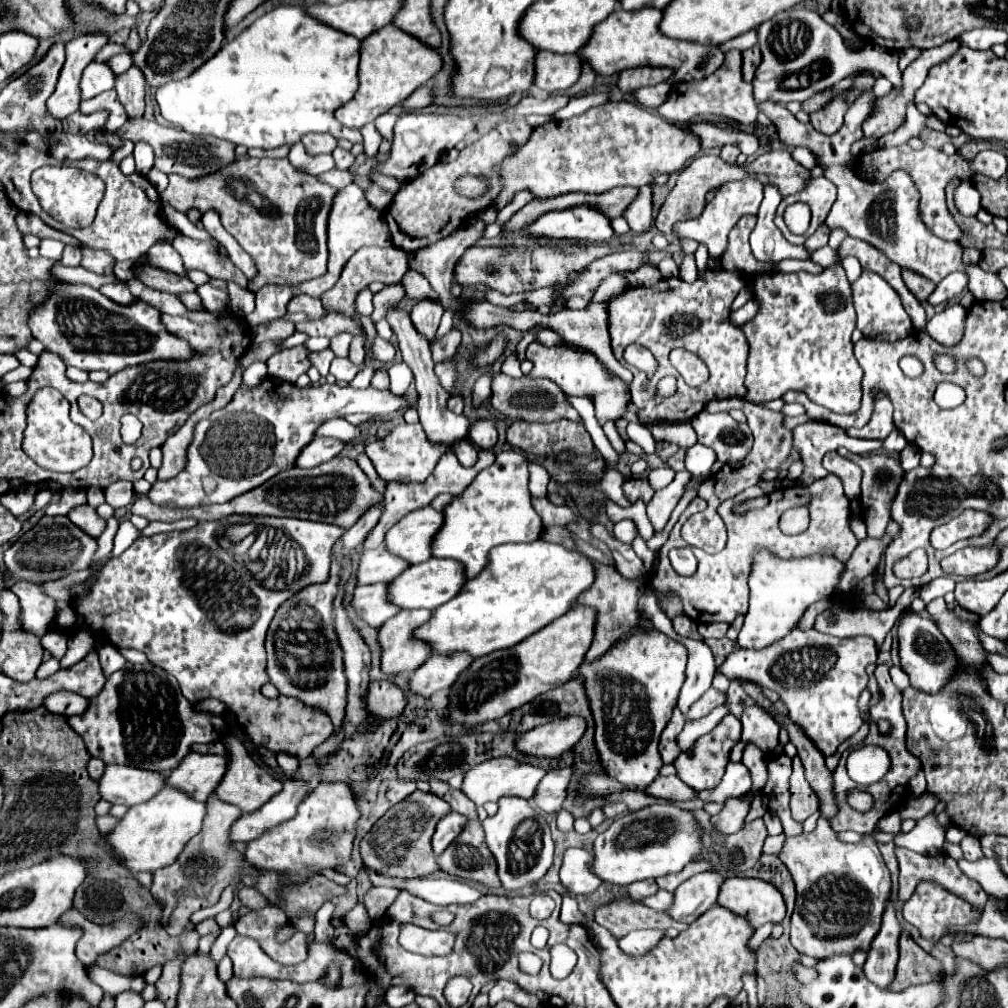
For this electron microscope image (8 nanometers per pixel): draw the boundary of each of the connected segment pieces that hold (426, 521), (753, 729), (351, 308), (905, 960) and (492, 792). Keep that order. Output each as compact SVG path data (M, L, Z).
M431 505L413 511L387 533L387 551L403 555L403 559L407 559L409 563L423 563L433 557L431 545L441 527L443 513L435 511Z
M747 705L747 709L743 711L743 717L741 717L741 723L743 723L741 741L732 748L731 761L741 761L743 749L749 743L757 745L765 753L771 753L779 745L779 725L761 707Z
M361 247L351 261L347 263L347 267L343 267L343 275L339 277L339 283L325 291L319 299L325 307L325 311L329 313L341 313L341 315L349 315L349 319L357 321L357 309L355 309L355 299L361 293L361 289L369 287L373 281L381 281L381 283L399 283L403 279L403 275L407 273L407 255L401 249L395 247Z
M907 931L901 933L899 939L899 963L897 963L897 975L893 983L889 985L889 991L903 991L905 987L919 985L933 981L933 977L943 973L941 961L937 961L933 955L923 951Z
M497 757L497 759L487 759L473 767L471 771L465 773L465 783L463 783L463 793L475 803L483 805L487 801L499 801L501 797L523 797L531 799L535 795L535 789L539 781L543 779L545 769L535 767L531 763L519 763L511 757Z

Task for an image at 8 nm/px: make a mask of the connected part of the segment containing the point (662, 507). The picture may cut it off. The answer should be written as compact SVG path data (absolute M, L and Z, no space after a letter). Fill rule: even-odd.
M687 469L679 471L675 475L675 479L665 489L655 491L653 499L647 503L647 515L649 515L649 519L651 519L653 527L655 527L655 533L659 533L667 525L667 521L669 521L675 505L683 497L685 487L691 481L691 477L693 477L691 471L687 471Z

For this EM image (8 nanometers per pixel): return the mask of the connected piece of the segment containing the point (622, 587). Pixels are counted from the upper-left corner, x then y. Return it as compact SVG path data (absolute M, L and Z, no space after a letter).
M595 563L597 569L597 577L595 583L586 591L581 593L579 603L575 605L587 605L587 607L595 607L595 611L599 611L599 619L595 625L595 637L593 643L587 651L587 661L595 661L599 659L603 653L609 651L609 647L621 639L623 635L627 635L635 625L639 625L639 609L637 609L637 601L643 595L643 585L629 581L612 566L601 565Z

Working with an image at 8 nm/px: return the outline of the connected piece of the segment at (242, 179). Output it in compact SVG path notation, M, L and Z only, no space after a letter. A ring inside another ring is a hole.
M237 159L233 165L197 179L189 181L181 175L171 173L169 185L160 197L162 202L173 205L179 211L207 209L231 211L239 203L241 221L239 225L229 225L237 229L231 233L243 249L255 259L261 271L261 287L267 283L295 285L307 279L325 275L327 271L327 211L331 211L331 199L337 189L331 189L317 181L317 177L305 175L295 169L289 159ZM203 187L223 187L223 189L203 189Z

